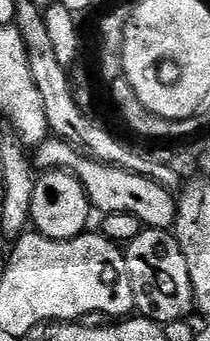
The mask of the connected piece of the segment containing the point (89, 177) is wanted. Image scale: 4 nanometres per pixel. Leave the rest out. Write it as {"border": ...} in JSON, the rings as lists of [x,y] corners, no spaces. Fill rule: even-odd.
{"border":[[[46,138],[44,143],[36,147],[35,162],[42,171],[68,170],[70,174],[77,175],[89,198],[90,207],[94,211],[101,210],[102,215],[127,212],[139,219],[142,227],[150,230],[169,230],[176,223],[177,198],[174,191],[163,188],[155,180],[132,174],[121,166],[108,166],[106,162],[97,162],[82,154],[70,142],[64,142],[62,138]]]}

